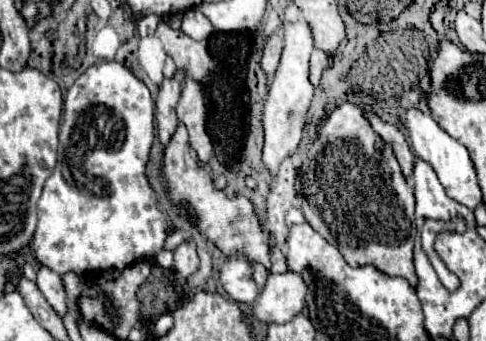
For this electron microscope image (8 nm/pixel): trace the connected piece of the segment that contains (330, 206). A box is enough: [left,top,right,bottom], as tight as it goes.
[297,102,417,288]

